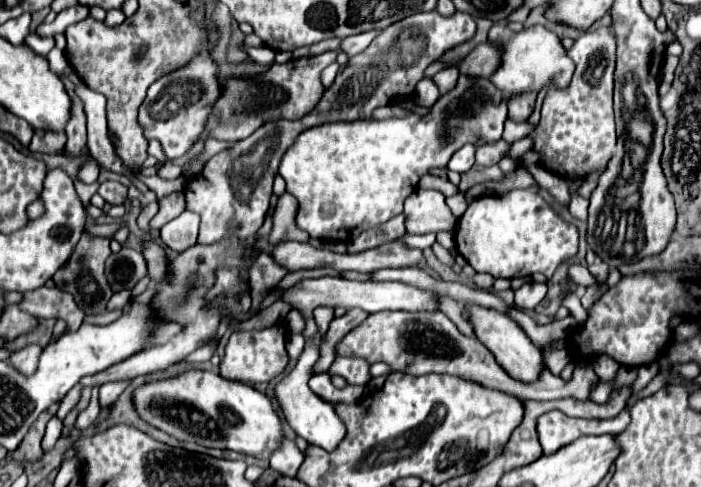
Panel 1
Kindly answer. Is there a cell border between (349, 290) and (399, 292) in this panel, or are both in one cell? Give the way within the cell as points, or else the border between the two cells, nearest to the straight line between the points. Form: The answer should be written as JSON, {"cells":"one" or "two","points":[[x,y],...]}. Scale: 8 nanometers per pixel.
{"cells":"one","points":[[374,291]]}

